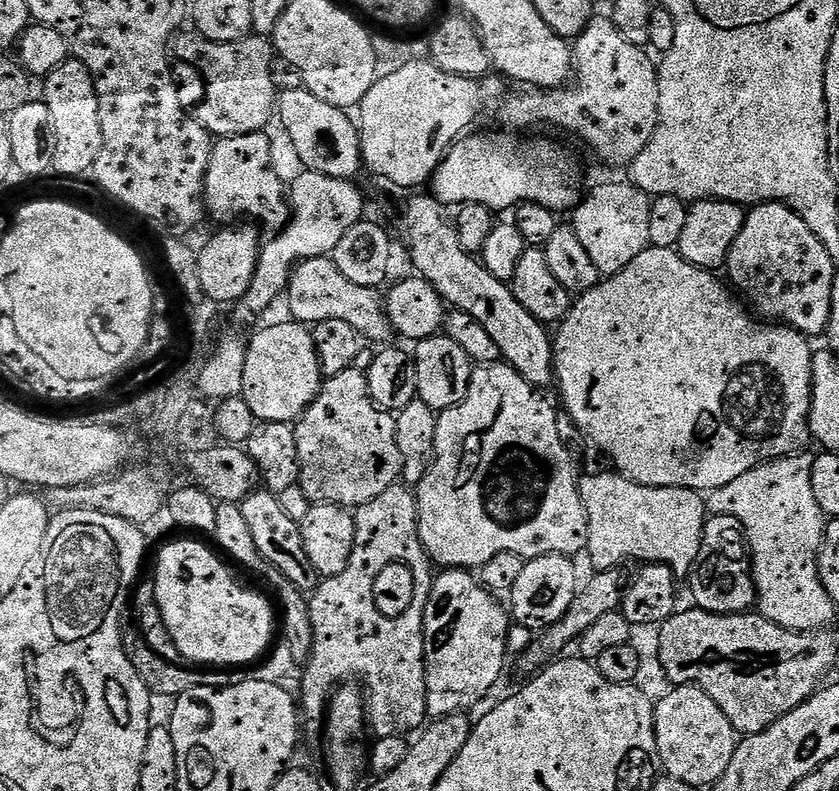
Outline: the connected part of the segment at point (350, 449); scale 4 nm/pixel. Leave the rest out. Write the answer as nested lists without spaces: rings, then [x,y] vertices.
[[[353,366],[342,370],[342,374],[337,376],[329,376],[320,385],[320,392],[314,398],[314,402],[308,407],[299,420],[295,421],[294,427],[296,437],[298,438],[298,462],[300,463],[300,482],[299,485],[305,491],[306,498],[312,504],[336,504],[339,508],[355,510],[360,508],[366,502],[374,502],[374,498],[378,498],[378,494],[390,490],[401,479],[402,458],[398,454],[398,442],[396,441],[396,421],[393,413],[383,411],[377,408],[372,401],[372,395],[368,393],[368,378],[363,371],[359,372],[359,367]]]

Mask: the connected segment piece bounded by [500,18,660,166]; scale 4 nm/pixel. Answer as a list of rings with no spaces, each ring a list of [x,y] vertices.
[[[593,18],[586,26],[586,30],[582,35],[577,36],[574,41],[574,79],[567,86],[562,88],[553,88],[551,90],[524,90],[521,96],[516,96],[513,100],[510,98],[503,101],[500,116],[505,120],[507,127],[512,130],[520,130],[516,128],[536,128],[539,124],[549,124],[552,128],[561,128],[564,132],[573,132],[580,140],[585,140],[602,159],[608,164],[624,164],[630,166],[638,158],[638,154],[642,154],[642,150],[646,150],[646,146],[650,142],[652,135],[656,133],[656,126],[660,122],[660,111],[658,110],[658,98],[660,91],[658,90],[658,82],[660,77],[658,75],[657,65],[652,64],[652,60],[647,56],[647,51],[644,48],[634,46],[630,42],[626,42],[626,38],[622,38],[622,34],[618,34],[618,30],[613,26],[611,19]]]

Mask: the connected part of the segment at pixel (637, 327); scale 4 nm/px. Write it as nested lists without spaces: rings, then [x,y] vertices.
[[[649,246],[642,254],[638,254],[638,258],[634,258],[634,262],[630,262],[630,266],[623,268],[621,272],[616,272],[613,276],[601,279],[598,286],[594,286],[588,292],[579,293],[575,297],[574,303],[568,309],[568,315],[563,317],[561,326],[557,332],[554,332],[554,380],[558,385],[560,383],[560,396],[564,399],[563,411],[576,424],[576,431],[581,437],[589,436],[610,459],[613,460],[615,471],[629,476],[634,482],[645,484],[646,486],[654,486],[655,488],[688,488],[692,492],[701,494],[711,494],[717,488],[722,486],[730,486],[730,482],[734,482],[734,478],[742,478],[742,474],[746,474],[750,470],[754,470],[759,464],[765,464],[767,460],[777,460],[783,456],[793,455],[805,447],[804,443],[809,443],[810,433],[808,430],[808,415],[810,414],[810,406],[812,405],[812,357],[814,348],[811,348],[809,337],[803,332],[785,327],[779,322],[764,322],[768,324],[760,325],[738,301],[727,287],[723,288],[718,281],[715,280],[713,273],[706,268],[694,266],[690,261],[684,259],[679,251],[670,248],[654,248]]]

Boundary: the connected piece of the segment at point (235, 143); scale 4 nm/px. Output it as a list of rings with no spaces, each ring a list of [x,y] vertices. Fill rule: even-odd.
[[[267,131],[241,136],[229,136],[215,141],[212,160],[204,175],[206,212],[216,220],[236,220],[240,215],[249,216],[262,223],[276,224],[280,216],[290,212],[290,196],[286,182],[272,165],[272,140]]]

